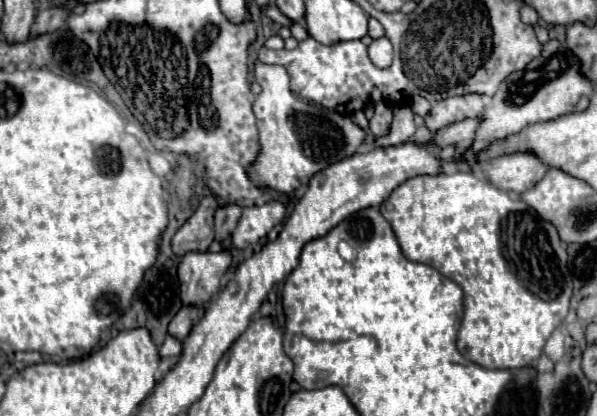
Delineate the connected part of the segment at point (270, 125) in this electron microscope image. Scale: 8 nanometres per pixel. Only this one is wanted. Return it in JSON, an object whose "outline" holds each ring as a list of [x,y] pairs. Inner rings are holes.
{"outline":[[[262,61],[254,63],[254,79],[260,83],[262,93],[254,101],[254,115],[258,119],[258,159],[248,167],[248,177],[254,185],[272,189],[278,193],[292,193],[302,185],[308,185],[310,177],[324,167],[354,155],[364,143],[366,133],[352,123],[348,115],[330,111],[330,133],[328,131],[328,111],[320,105],[310,105],[296,97],[288,87],[288,71],[282,65],[266,65]]]}

